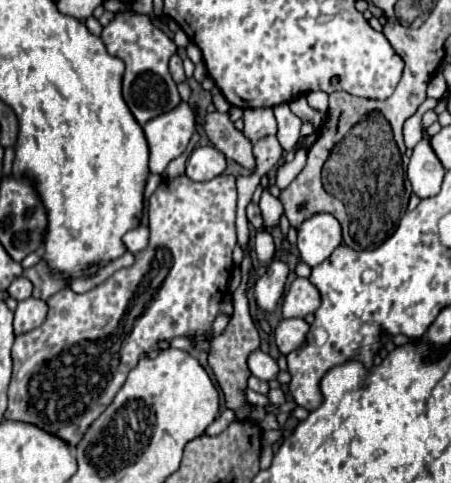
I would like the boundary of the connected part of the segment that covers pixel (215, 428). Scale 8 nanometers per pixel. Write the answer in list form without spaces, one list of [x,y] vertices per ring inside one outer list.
[[[225,409],[225,411],[219,413],[219,417],[207,427],[207,435],[219,435],[219,433],[225,431],[235,419],[237,419],[237,413],[231,411],[231,409]]]

